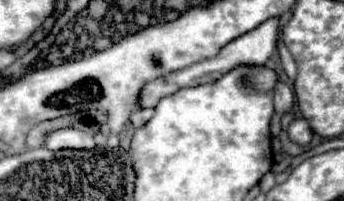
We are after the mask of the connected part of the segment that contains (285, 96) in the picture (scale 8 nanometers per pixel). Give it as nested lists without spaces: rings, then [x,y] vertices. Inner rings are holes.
[[[278,81],[274,87],[274,107],[276,107],[278,115],[284,115],[284,113],[292,111],[292,107],[294,107],[294,93],[282,81]]]

